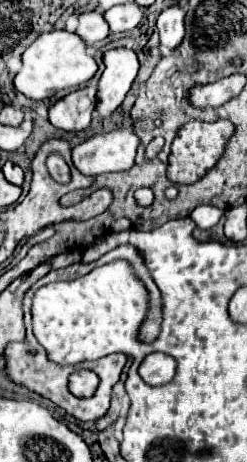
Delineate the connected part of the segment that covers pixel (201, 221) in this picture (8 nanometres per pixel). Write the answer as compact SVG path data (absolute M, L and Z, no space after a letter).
M200 205L200 207L196 207L196 209L190 213L190 217L194 219L194 223L196 223L200 229L210 229L210 227L214 227L214 225L220 221L220 215L222 215L222 213L218 213L218 207L214 207L214 205Z

